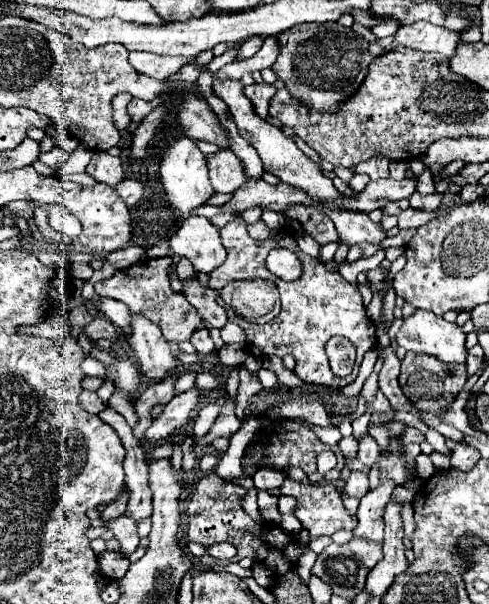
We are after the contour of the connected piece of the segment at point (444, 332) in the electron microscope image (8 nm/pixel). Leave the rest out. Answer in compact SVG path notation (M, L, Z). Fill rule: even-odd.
M418 309L414 315L406 317L396 339L406 351L434 355L444 363L466 363L468 349L462 327L430 311Z

